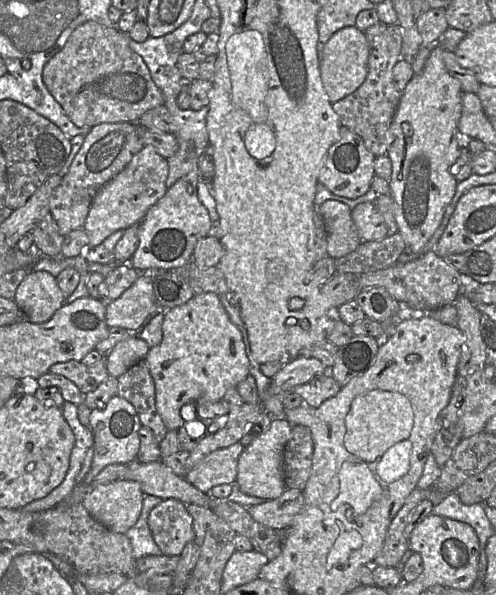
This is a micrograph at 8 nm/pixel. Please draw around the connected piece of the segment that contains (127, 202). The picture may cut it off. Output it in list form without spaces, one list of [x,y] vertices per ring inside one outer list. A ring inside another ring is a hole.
[[[144,146],[135,154],[129,164],[95,195],[83,227],[89,239],[88,246],[98,246],[114,232],[137,225],[149,208],[165,195],[168,174],[167,159],[152,146]]]

